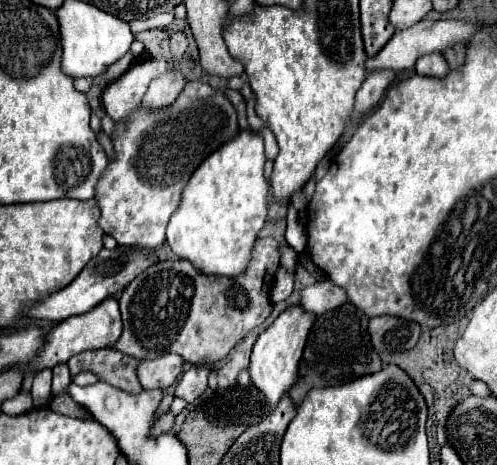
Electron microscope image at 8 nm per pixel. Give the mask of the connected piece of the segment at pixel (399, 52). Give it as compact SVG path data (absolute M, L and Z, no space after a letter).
M421 20L419 24L415 24L413 28L407 28L405 32L395 32L393 38L381 48L381 52L373 58L367 58L365 68L369 72L377 72L377 70L409 70L415 66L417 58L423 54L431 54L431 52L443 52L445 48L449 48L455 42L463 42L467 44L473 36L473 32L477 32L481 26L479 24L471 24L471 22L457 22L457 20Z

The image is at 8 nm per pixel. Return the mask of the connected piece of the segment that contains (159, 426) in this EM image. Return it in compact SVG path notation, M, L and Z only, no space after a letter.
M167 412L159 417L151 430L151 436L157 437L163 432L168 432L171 430L174 424L175 416L176 415L172 412Z

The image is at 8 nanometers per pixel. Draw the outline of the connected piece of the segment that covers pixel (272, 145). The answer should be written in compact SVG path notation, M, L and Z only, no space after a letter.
M265 128L259 134L265 138L265 158L267 160L275 160L277 158L277 142L275 142L273 132L269 128Z

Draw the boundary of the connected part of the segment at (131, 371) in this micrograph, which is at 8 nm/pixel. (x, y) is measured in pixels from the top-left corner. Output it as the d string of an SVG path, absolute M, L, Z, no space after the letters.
M113 348L87 350L71 356L67 364L69 364L71 376L87 370L97 374L103 382L119 390L125 390L131 394L139 394L143 390L137 378L137 366L141 364L141 360L125 356L119 350L113 350Z

